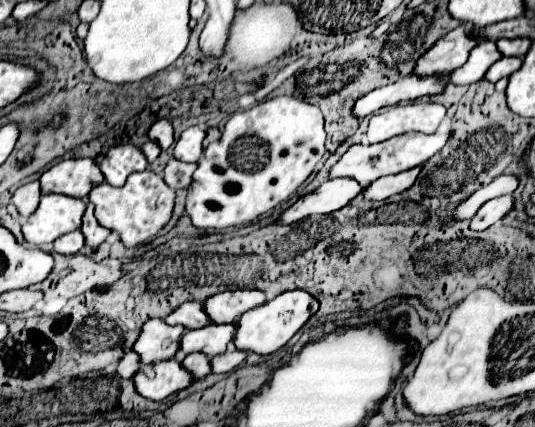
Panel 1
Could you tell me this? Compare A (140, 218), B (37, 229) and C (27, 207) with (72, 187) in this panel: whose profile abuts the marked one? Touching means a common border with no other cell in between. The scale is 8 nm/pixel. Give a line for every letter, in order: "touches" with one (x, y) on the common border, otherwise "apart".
A: touches (95, 186)
B: touches (62, 194)
C: touches (40, 186)

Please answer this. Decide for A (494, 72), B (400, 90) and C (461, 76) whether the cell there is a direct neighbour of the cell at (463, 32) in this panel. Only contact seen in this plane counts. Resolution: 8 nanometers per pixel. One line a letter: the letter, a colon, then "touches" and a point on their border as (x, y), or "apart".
A: apart
B: touches (429, 74)
C: touches (465, 61)

